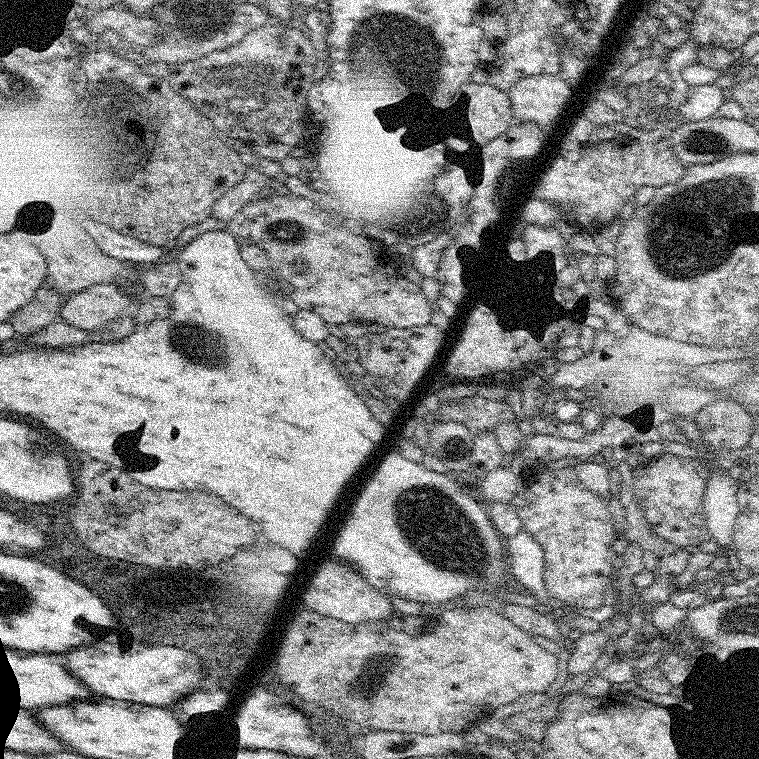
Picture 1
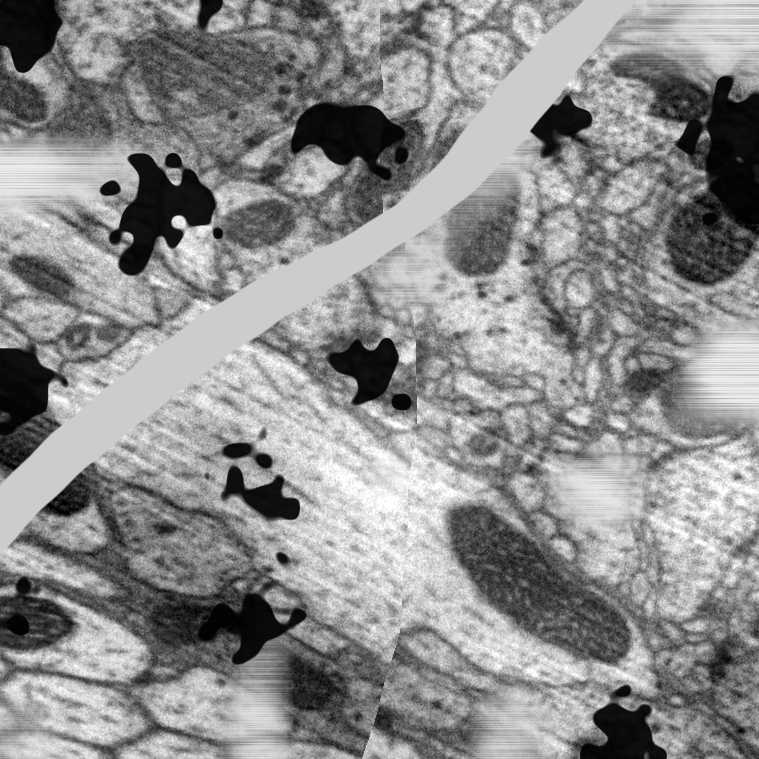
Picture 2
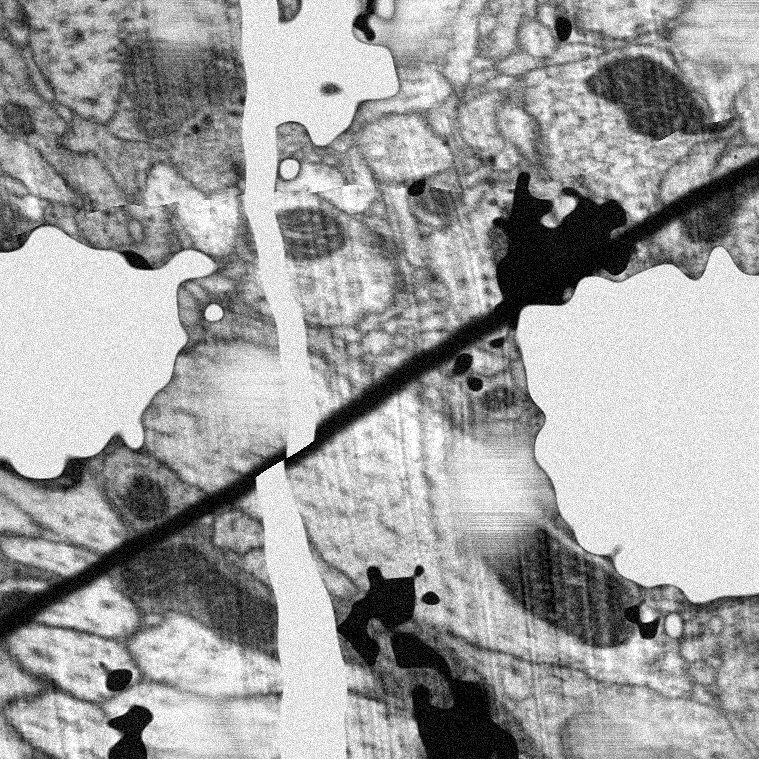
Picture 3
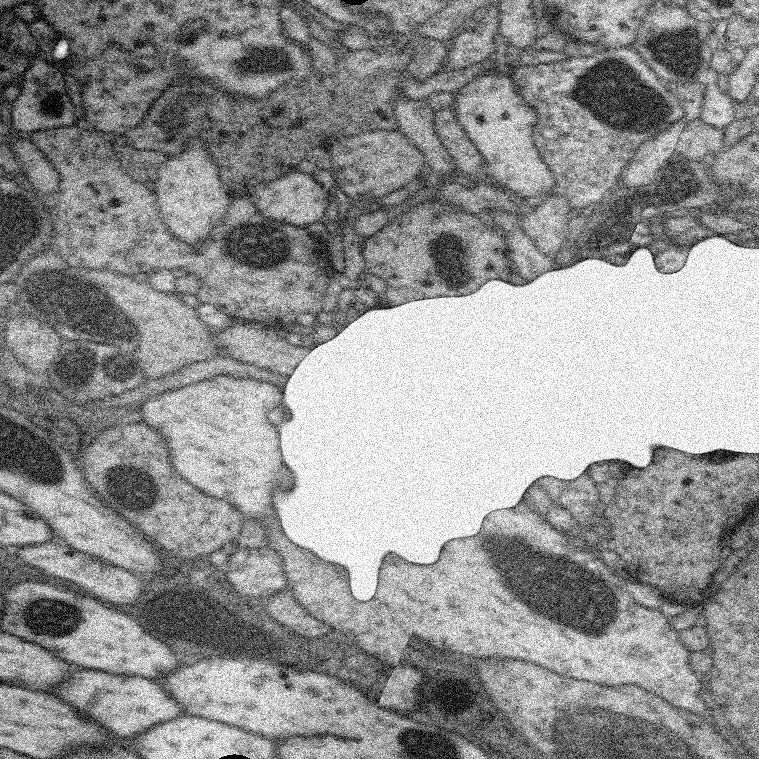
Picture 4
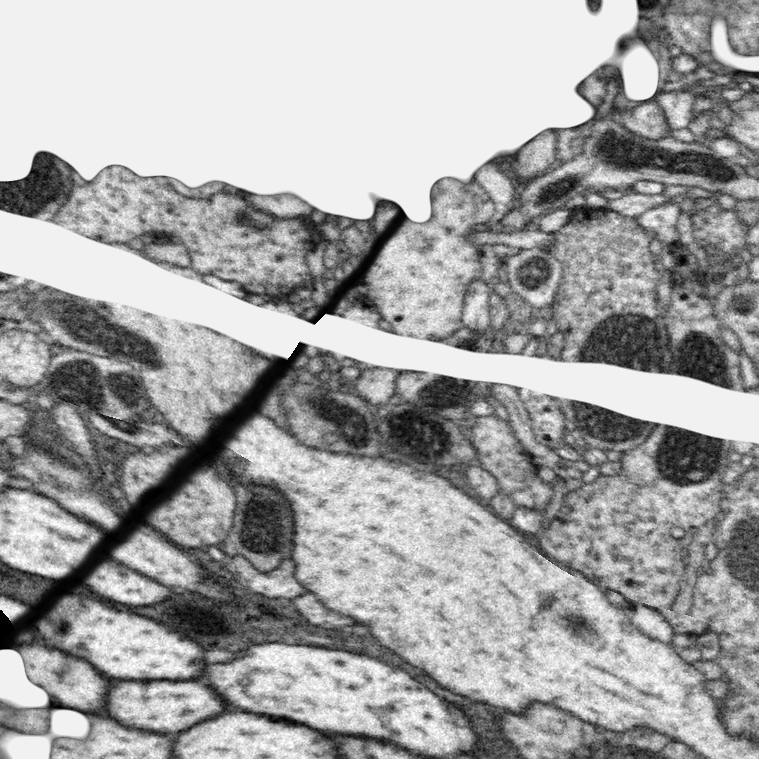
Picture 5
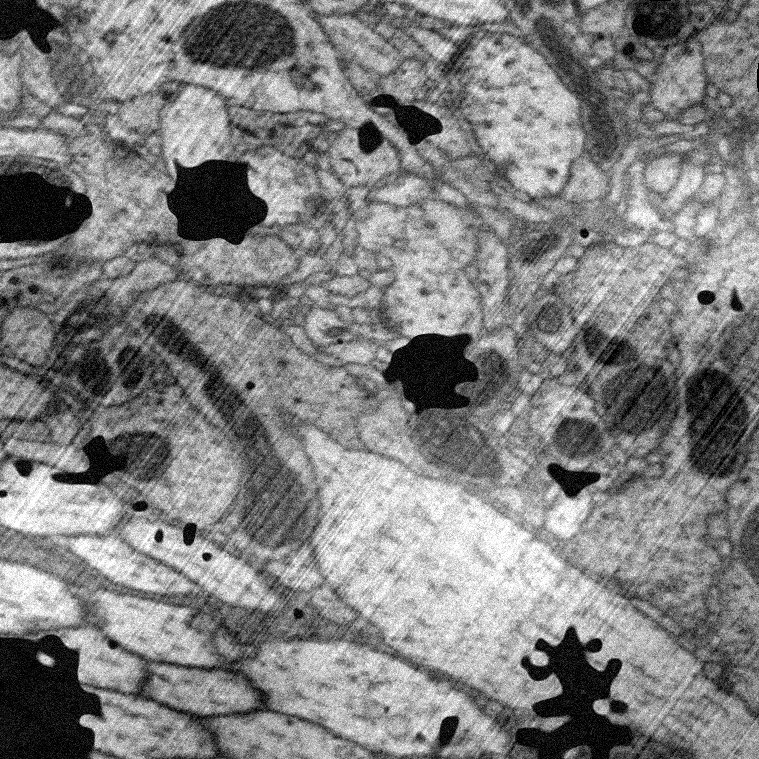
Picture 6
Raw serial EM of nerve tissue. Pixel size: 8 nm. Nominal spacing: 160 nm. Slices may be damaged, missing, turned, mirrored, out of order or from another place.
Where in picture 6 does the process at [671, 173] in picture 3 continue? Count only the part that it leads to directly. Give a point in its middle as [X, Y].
[680, 82]

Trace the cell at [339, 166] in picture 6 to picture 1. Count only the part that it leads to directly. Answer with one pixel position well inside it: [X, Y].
[481, 111]

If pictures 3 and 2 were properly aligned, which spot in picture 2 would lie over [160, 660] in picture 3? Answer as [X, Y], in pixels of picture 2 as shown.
[199, 714]

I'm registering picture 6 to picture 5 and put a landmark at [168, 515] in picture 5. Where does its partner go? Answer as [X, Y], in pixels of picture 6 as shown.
[179, 504]

